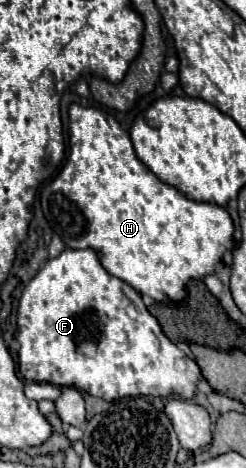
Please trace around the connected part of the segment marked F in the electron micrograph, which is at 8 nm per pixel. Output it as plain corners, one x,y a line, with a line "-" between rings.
65,249
59,257
49,259
45,263
45,267
39,269
39,273
29,281
29,285
23,289
23,295
19,299
19,309
17,309
17,343
19,343
19,371
27,381
45,381
45,383
59,385
59,387
75,387
93,397
101,397
105,401
117,401
123,397
171,397
171,395
183,397
183,399
193,399
197,385
203,379
197,363
165,337
161,325
149,315
149,311
145,307
141,307
139,295
125,281
121,281
119,277
105,271
105,267
101,265
101,261
93,249
83,249
83,251

